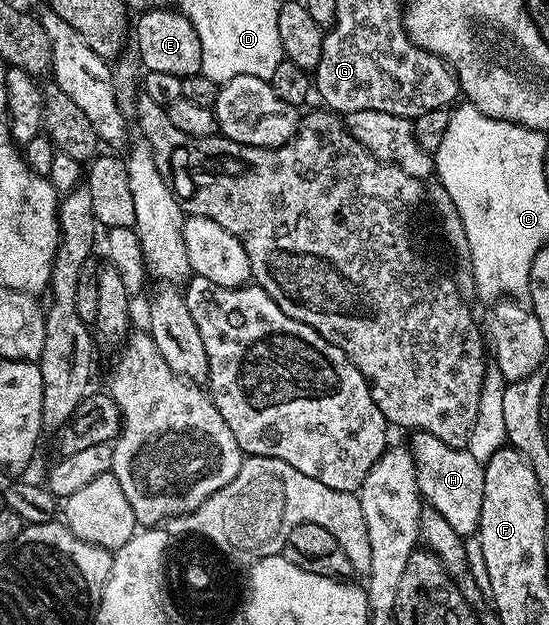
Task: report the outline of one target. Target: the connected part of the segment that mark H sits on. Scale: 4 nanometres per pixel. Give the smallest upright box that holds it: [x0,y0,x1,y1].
[413,433,484,536]

